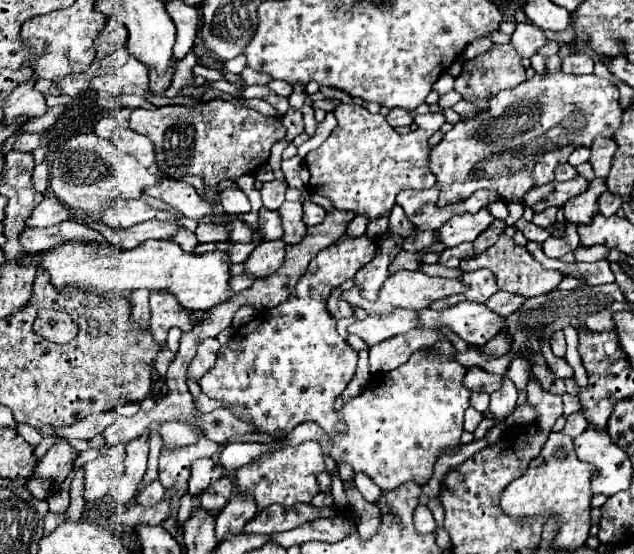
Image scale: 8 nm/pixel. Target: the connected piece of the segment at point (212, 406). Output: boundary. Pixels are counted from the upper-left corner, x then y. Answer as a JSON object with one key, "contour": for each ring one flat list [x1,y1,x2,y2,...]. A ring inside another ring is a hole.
{"contour":[[187,379,186,383,190,393,192,394,193,401,195,402,196,407,202,414,211,413,212,411,221,407,230,409,232,406,236,405,215,399,210,399,209,397,203,394,200,386,195,381]]}

